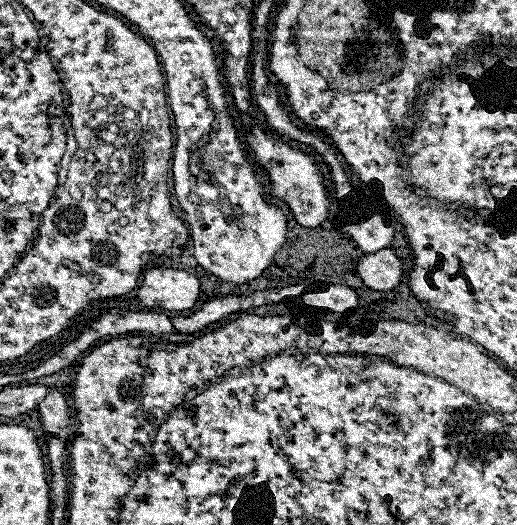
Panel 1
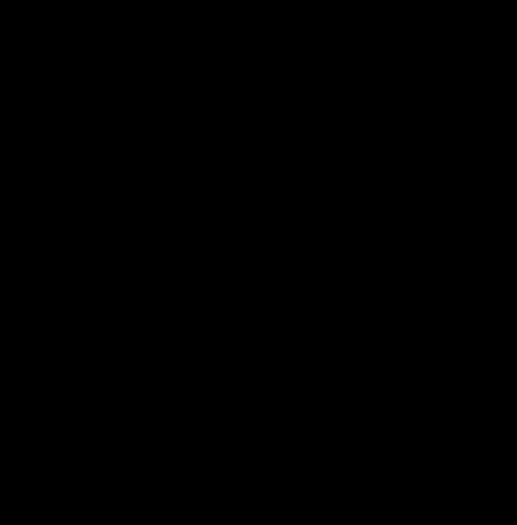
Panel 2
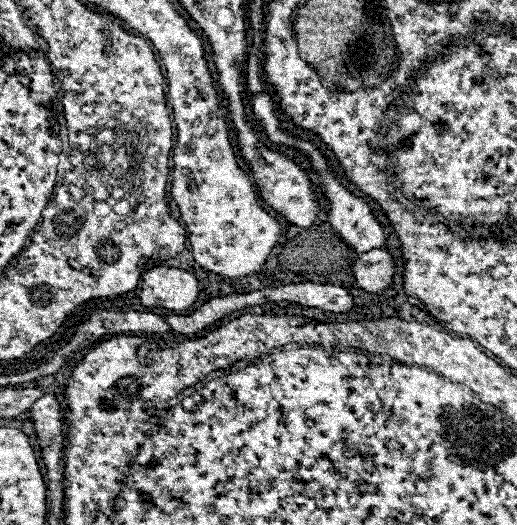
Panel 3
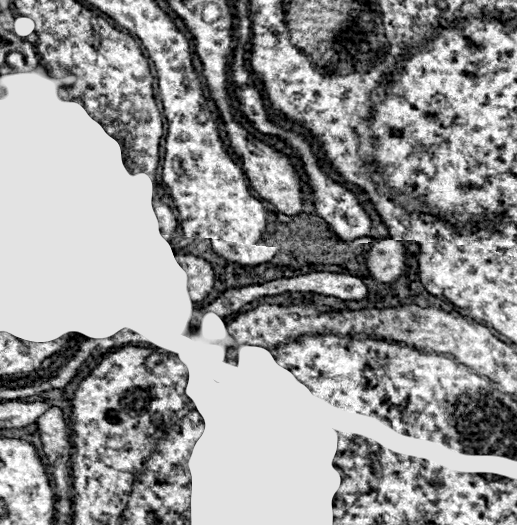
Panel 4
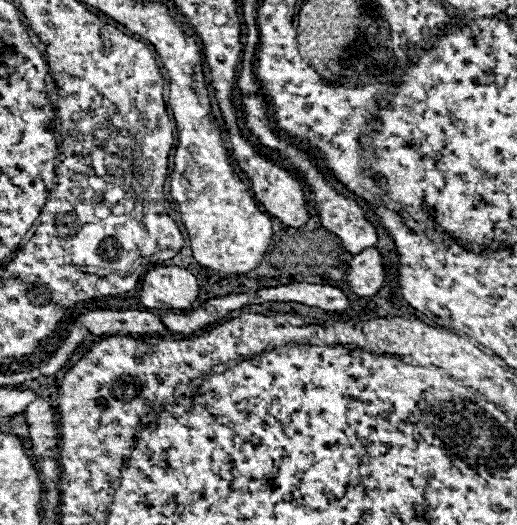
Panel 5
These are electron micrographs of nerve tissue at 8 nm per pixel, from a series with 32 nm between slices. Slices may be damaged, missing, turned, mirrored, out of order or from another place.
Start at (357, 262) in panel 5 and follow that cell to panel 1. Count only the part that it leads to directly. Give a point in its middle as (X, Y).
(382, 271)

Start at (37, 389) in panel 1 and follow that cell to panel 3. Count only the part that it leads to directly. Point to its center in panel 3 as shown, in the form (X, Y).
(7, 403)

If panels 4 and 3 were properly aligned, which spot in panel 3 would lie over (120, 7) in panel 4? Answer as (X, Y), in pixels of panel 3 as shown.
(131, 12)

